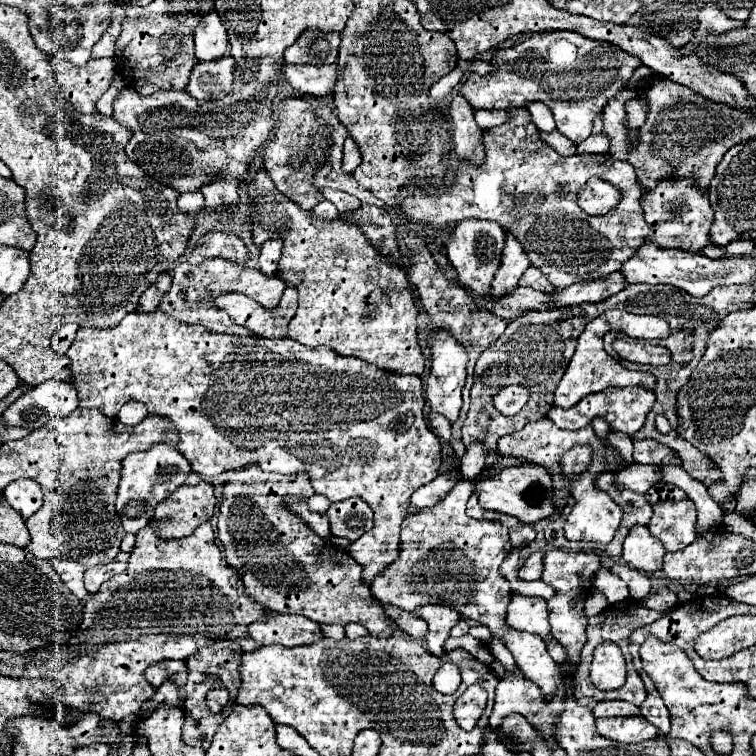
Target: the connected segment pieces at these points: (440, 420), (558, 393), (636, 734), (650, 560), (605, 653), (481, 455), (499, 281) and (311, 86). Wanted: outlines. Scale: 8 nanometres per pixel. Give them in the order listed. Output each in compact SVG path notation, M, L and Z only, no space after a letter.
M430 412L430 428L436 432L436 436L440 436L442 440L450 440L450 428L452 424L446 422L444 416L436 414L436 412Z
M584 336L582 342L578 340L576 352L564 372L564 376L560 378L556 390L554 390L554 406L560 408L570 408L572 404L578 404L584 396L594 394L594 392L602 392L608 387L627 387L627 386L644 386L648 390L652 390L652 386L656 384L656 378L652 374L646 372L634 372L624 368L618 360L614 360L602 344L602 338L592 338L592 336Z
M642 716L598 718L596 728L600 736L616 740L616 742L624 742L624 744L638 744L642 740L652 740L660 736L660 732Z
M638 524L630 528L630 534L624 540L624 552L622 558L628 566L644 572L644 574L656 574L662 570L662 558L666 550L664 546L648 532L646 526Z
M602 642L595 648L590 678L602 691L616 690L622 686L626 680L626 662L614 642Z
M472 442L466 450L466 454L460 460L462 476L474 480L482 472L482 468L486 466L486 456L488 456L488 450L484 448L484 444L482 442Z
M506 230L506 242L504 242L504 250L502 250L502 262L498 268L498 274L494 276L492 282L492 296L504 296L506 292L514 290L518 286L520 276L526 272L526 268L530 268L530 260L526 258L526 252L522 250L520 242L514 238L514 234L510 234Z
M336 64L330 66L282 66L284 80L298 92L310 96L330 96L334 90Z

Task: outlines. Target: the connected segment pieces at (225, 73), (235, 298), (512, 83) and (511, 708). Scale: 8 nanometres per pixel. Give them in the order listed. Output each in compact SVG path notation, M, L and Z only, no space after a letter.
M224 56L214 62L200 62L192 70L186 92L196 100L222 100L232 90L234 58Z
M288 286L282 294L280 304L274 310L266 310L258 302L246 298L244 294L222 294L216 298L216 306L226 310L236 324L246 326L252 334L274 338L288 334L288 322L296 314L298 292Z
M544 32L512 48L498 50L490 64L496 66L494 74L470 74L460 86L460 92L474 110L522 108L526 102L540 100L552 110L556 128L574 144L580 144L592 134L596 114L626 86L642 62L610 42L590 40L576 32Z
M514 672L514 674L504 674L502 680L496 686L496 700L494 700L494 710L490 714L490 726L498 728L504 720L504 716L508 716L510 712L518 712L522 716L528 718L528 722L534 724L536 730L540 730L540 736L548 742L548 746L552 748L556 744L554 738L554 718L558 718L558 714L562 712L562 690L554 692L554 698L546 698L540 690L540 686L534 686L534 682L526 680L522 672Z

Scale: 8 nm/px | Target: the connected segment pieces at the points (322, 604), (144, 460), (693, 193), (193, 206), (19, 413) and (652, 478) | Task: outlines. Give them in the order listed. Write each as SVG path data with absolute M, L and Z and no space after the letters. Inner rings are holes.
M246 466L228 472L226 478L218 514L218 538L224 546L226 562L242 576L248 596L258 598L256 602L266 610L300 614L318 624L346 626L356 622L376 638L394 634L394 622L360 580L362 566L348 552L316 536L296 514L284 508L286 496L310 498L314 494L306 474L278 482L274 474L266 474L258 466Z
M152 446L150 450L128 454L122 460L122 480L116 494L116 510L126 532L138 534L154 516L158 502L168 498L190 474L192 466L174 446Z
M674 178L674 180L658 182L656 188L646 190L642 194L642 210L650 226L648 240L658 242L662 248L702 252L710 244L708 230L710 230L714 212L708 200L708 190L698 190L692 178ZM672 240L680 240L680 242L672 242Z
M196 190L196 192L184 192L184 194L180 194L178 208L184 210L184 212L188 212L188 214L198 214L204 208L202 192Z
M54 378L24 392L14 404L10 404L4 418L12 426L36 430L56 416L68 416L76 408L78 396L74 384Z
M632 464L614 474L618 480L618 488L628 488L634 492L648 492L656 482L662 482L660 466L642 466Z

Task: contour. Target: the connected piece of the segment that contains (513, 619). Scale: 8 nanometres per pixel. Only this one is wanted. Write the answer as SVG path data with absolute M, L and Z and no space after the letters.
M514 594L508 604L506 622L508 622L508 626L512 626L516 630L526 630L530 634L542 636L548 646L548 654L556 662L566 660L566 650L558 642L554 642L554 638L550 636L548 610L546 610L544 598L526 598L526 596Z

